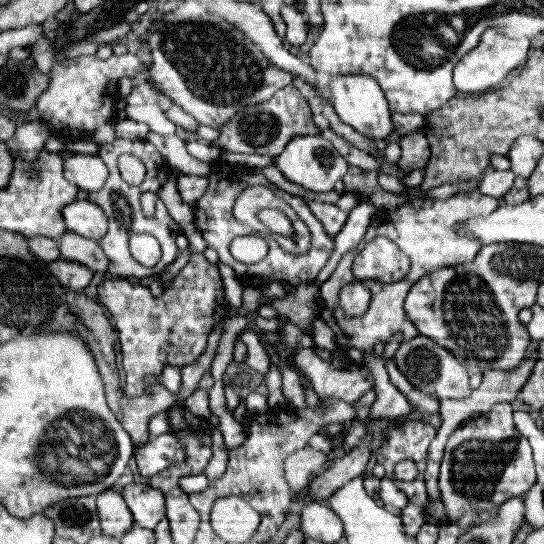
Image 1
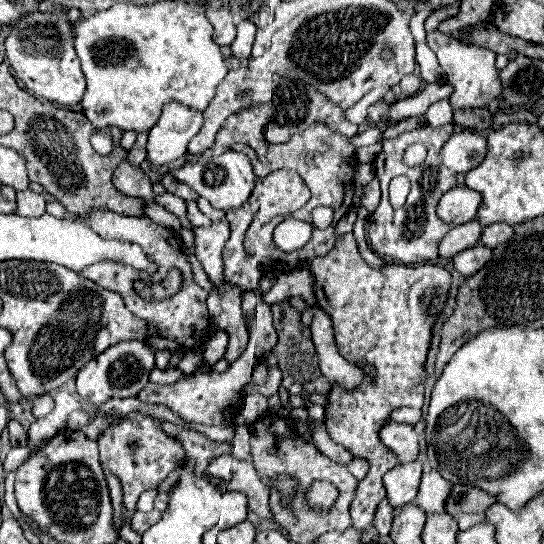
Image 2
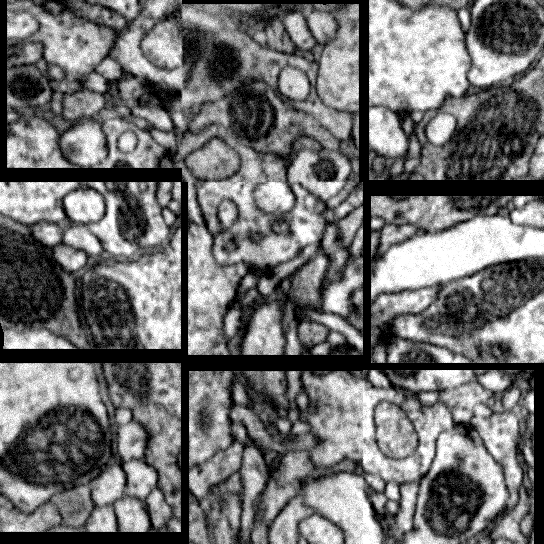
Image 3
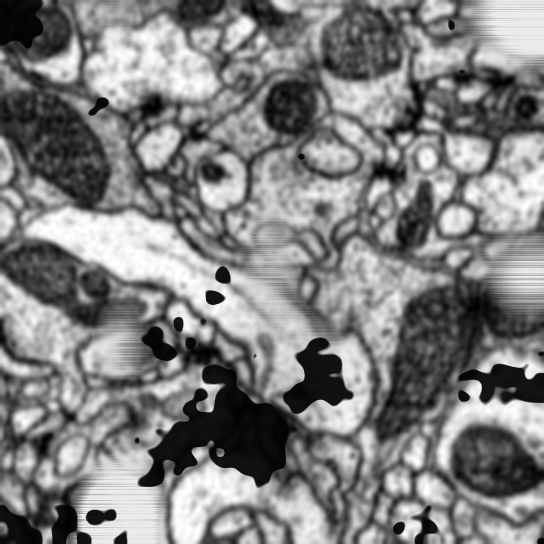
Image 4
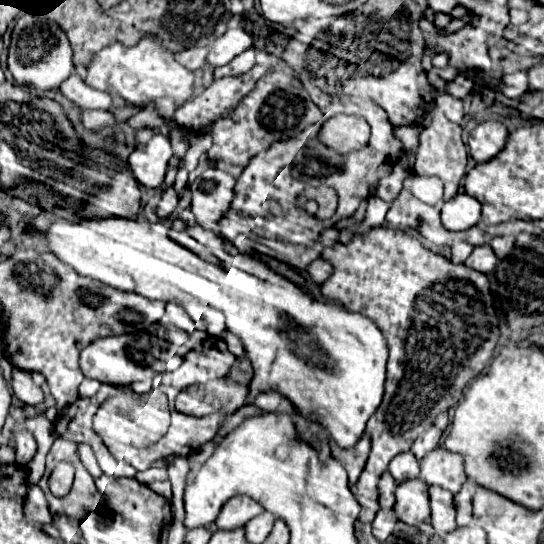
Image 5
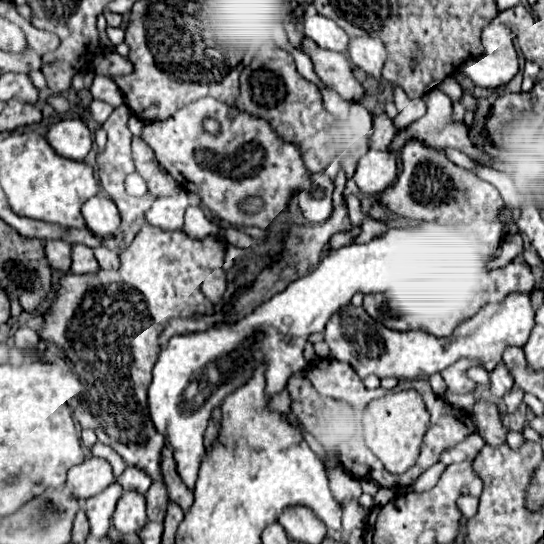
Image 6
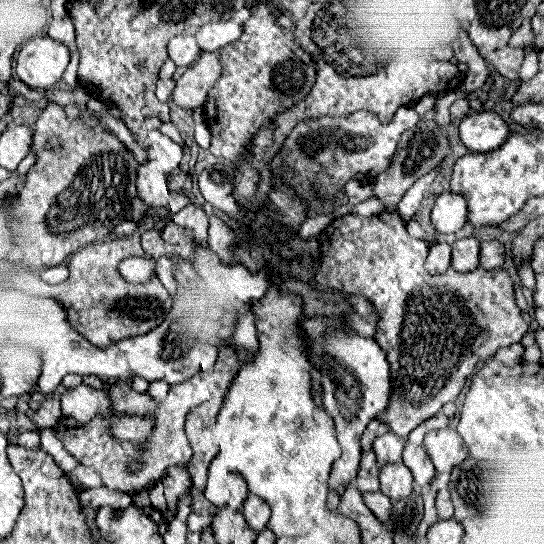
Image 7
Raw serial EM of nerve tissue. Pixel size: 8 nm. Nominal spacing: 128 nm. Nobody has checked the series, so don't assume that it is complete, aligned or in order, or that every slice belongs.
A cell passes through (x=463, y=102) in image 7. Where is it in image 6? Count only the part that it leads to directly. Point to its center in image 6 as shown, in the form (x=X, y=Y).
(x=99, y=110)

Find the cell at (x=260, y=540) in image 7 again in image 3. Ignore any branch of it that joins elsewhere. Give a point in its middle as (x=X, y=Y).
(x=283, y=533)

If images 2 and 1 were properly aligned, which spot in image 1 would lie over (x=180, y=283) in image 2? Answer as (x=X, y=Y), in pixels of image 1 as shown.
(x=362, y=270)

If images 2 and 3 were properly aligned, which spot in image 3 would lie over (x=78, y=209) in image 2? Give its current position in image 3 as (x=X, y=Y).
(x=472, y=210)

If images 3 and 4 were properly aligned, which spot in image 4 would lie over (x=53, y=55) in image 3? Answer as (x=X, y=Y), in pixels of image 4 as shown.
(x=496, y=69)

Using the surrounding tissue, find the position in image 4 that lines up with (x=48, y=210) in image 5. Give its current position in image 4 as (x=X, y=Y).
(x=54, y=201)

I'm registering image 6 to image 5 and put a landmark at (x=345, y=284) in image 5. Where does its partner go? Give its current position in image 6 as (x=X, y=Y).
(x=193, y=302)

